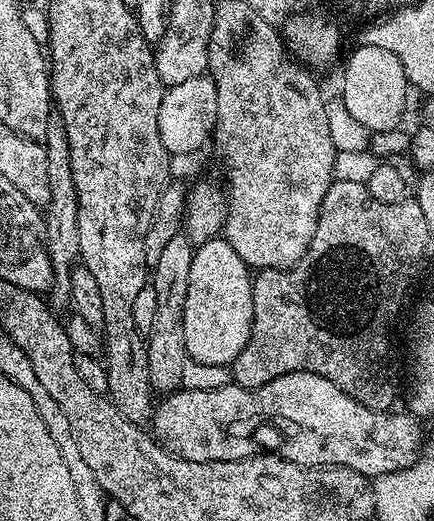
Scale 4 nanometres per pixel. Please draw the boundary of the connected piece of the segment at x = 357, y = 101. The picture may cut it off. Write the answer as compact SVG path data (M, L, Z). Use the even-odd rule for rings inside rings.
M359 43L358 49L346 60L346 69L342 72L342 104L373 134L375 132L393 132L402 120L402 111L406 108L406 92L408 81L404 74L404 66L400 66L400 58L396 54L388 54L388 50L380 50L380 46Z

